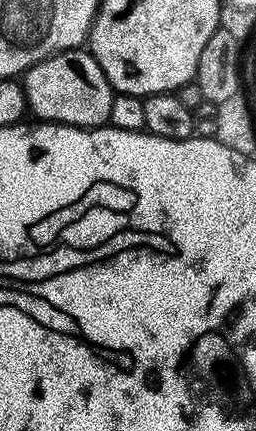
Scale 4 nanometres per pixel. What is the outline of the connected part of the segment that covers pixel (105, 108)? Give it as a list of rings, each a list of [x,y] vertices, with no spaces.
[[[90,51],[58,52],[56,56],[45,58],[23,73],[21,83],[30,115],[40,121],[53,124],[72,124],[74,128],[102,128],[109,121],[109,109],[113,106],[116,91],[105,78],[101,66],[97,66]]]

